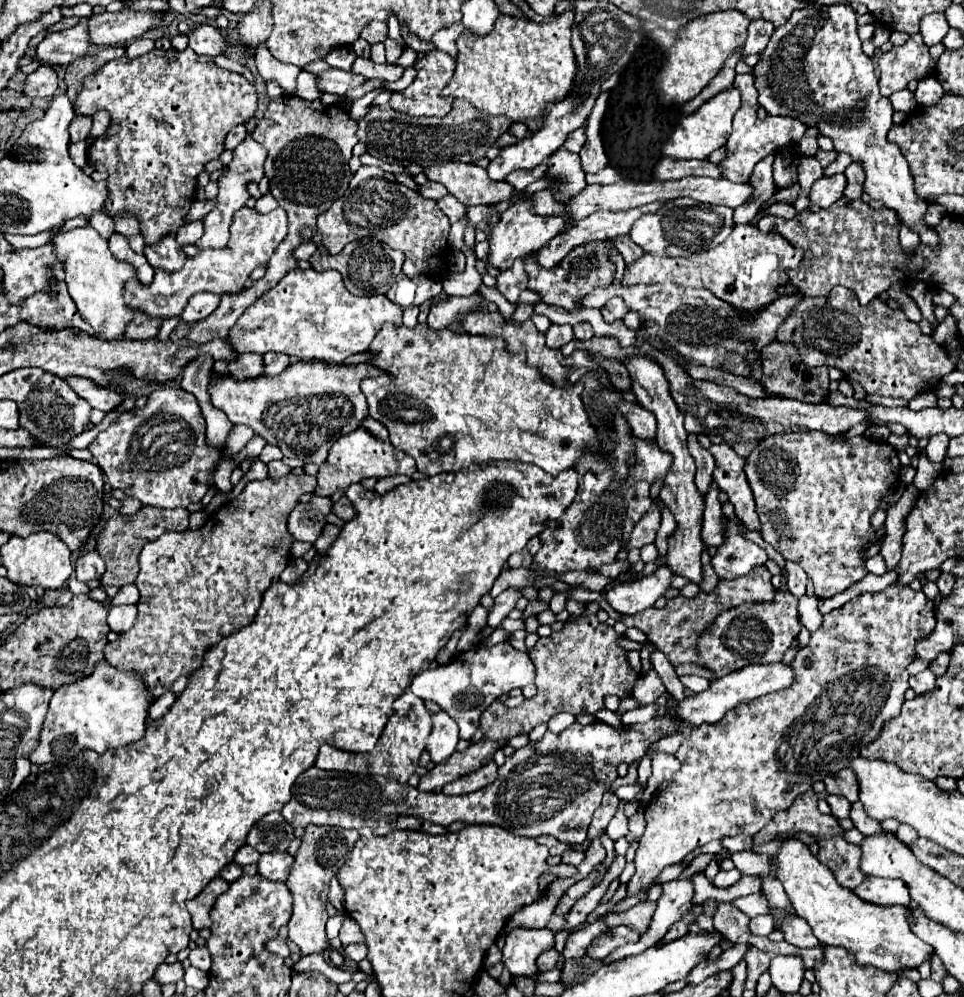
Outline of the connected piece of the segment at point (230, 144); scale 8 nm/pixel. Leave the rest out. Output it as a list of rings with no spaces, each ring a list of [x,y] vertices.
[[[244,124],[242,126],[234,126],[234,130],[230,130],[230,134],[226,136],[226,148],[234,150],[246,136],[248,136],[248,132],[246,132]]]

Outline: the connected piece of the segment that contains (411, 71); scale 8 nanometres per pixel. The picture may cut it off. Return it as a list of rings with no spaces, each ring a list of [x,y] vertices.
[[[410,66],[410,68],[406,68],[404,76],[402,76],[398,82],[386,82],[384,88],[388,88],[388,90],[396,90],[396,92],[402,92],[404,88],[408,88],[408,86],[416,80],[416,74],[418,74],[416,66]]]

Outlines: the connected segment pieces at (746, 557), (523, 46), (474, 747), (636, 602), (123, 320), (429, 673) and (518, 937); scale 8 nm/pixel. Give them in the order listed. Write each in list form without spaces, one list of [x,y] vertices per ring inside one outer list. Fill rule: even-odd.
[[[728,522],[726,542],[718,548],[718,554],[712,558],[712,568],[720,580],[734,580],[748,574],[754,566],[760,566],[768,560],[766,552],[754,542],[742,538],[736,524]]]
[[[566,10],[552,22],[536,24],[532,20],[514,18],[514,16],[500,16],[490,36],[476,38],[468,30],[456,40],[458,44],[458,64],[452,80],[444,88],[444,94],[454,98],[468,98],[468,102],[486,114],[506,116],[512,122],[524,122],[530,132],[536,132],[544,124],[546,106],[550,102],[566,98],[574,88],[574,74],[576,74],[576,58],[572,50],[572,24],[574,12]]]
[[[480,740],[476,744],[470,744],[462,752],[454,752],[446,762],[436,764],[432,770],[428,770],[418,784],[420,792],[434,792],[440,790],[444,784],[458,780],[464,774],[470,774],[484,766],[490,760],[490,754],[494,754],[504,742],[492,742],[492,740]]]
[[[660,566],[654,574],[642,578],[642,580],[614,586],[610,592],[606,592],[606,600],[620,614],[642,612],[642,610],[654,606],[654,602],[658,598],[662,598],[666,594],[666,590],[672,588],[670,582],[674,576],[676,574],[670,568]]]
[[[92,226],[74,228],[70,232],[58,234],[54,240],[56,256],[66,264],[66,284],[72,300],[78,306],[82,318],[94,328],[98,340],[122,340],[126,334],[126,326],[134,316],[140,314],[138,308],[126,306],[124,292],[126,282],[130,278],[138,278],[134,266],[124,260],[116,260],[110,254],[108,240],[100,238],[100,234]]]
[[[500,642],[494,646],[476,646],[468,652],[460,652],[450,664],[438,666],[436,670],[424,670],[414,678],[410,690],[424,698],[436,702],[448,716],[460,726],[460,738],[470,740],[478,730],[480,714],[500,696],[506,696],[512,688],[524,688],[534,682],[536,670],[526,652],[516,650],[510,642]]]
[[[516,928],[506,934],[506,944],[504,944],[504,956],[502,964],[510,970],[512,976],[526,976],[532,978],[538,974],[536,958],[554,948],[554,932],[548,928],[538,928],[538,930],[526,930],[526,928]]]

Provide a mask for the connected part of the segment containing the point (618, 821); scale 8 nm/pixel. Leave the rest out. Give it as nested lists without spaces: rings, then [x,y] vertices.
[[[622,800],[619,802],[616,816],[612,818],[612,822],[610,822],[608,828],[606,828],[606,834],[608,834],[612,840],[622,838],[622,836],[628,832],[628,818],[626,818],[626,814],[624,814],[625,805],[626,803]]]

